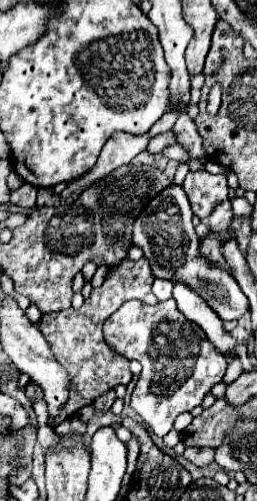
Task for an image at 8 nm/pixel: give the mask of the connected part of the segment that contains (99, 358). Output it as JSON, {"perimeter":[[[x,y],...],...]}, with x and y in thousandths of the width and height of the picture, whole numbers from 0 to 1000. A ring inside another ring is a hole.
{"perimeter":[[[556,513],[541,521],[479,517],[432,545],[409,553],[393,573],[362,573],[346,597],[323,605],[315,617],[245,617],[230,625],[183,625],[152,641],[152,657],[175,669],[183,685],[198,689],[198,701],[230,729],[245,729],[276,752],[276,776],[261,792],[261,808],[245,808],[245,824],[230,824],[230,840],[245,844],[253,836],[292,832],[323,812],[354,808],[385,788],[416,784],[447,768],[479,764],[494,768],[510,760],[510,741],[502,741],[502,721],[486,713],[447,713],[416,709],[416,685],[401,677],[401,645],[409,637],[447,625],[486,601],[502,597],[541,597],[541,601],[580,601],[580,605],[619,605],[611,593],[588,585],[603,553],[588,545],[580,521]]]}

